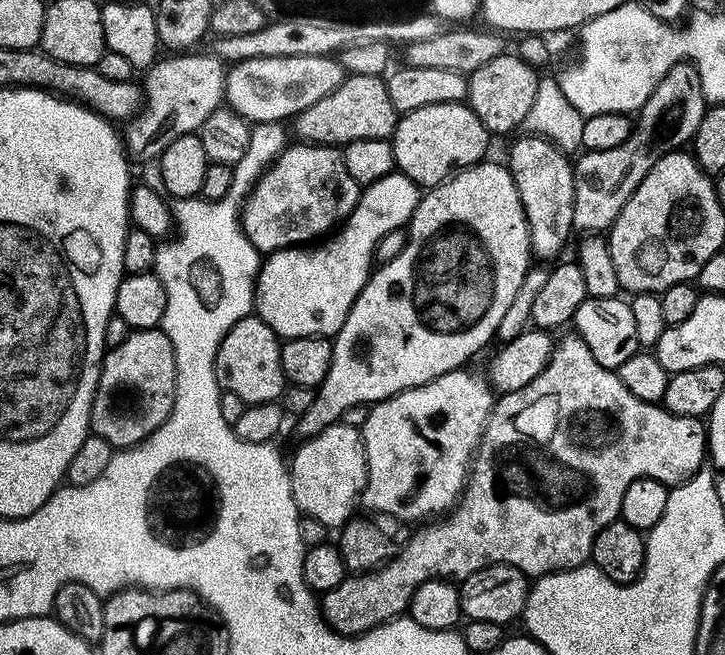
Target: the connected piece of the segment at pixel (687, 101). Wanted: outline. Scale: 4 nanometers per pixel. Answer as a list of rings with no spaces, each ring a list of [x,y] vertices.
[[[695,63],[675,64],[658,82],[654,94],[638,113],[638,119],[628,136],[618,146],[606,150],[584,150],[575,157],[574,170],[574,222],[573,229],[583,234],[604,234],[622,214],[622,206],[638,190],[642,178],[650,174],[650,166],[666,152],[687,145],[694,138],[706,107],[702,78],[698,78]]]

